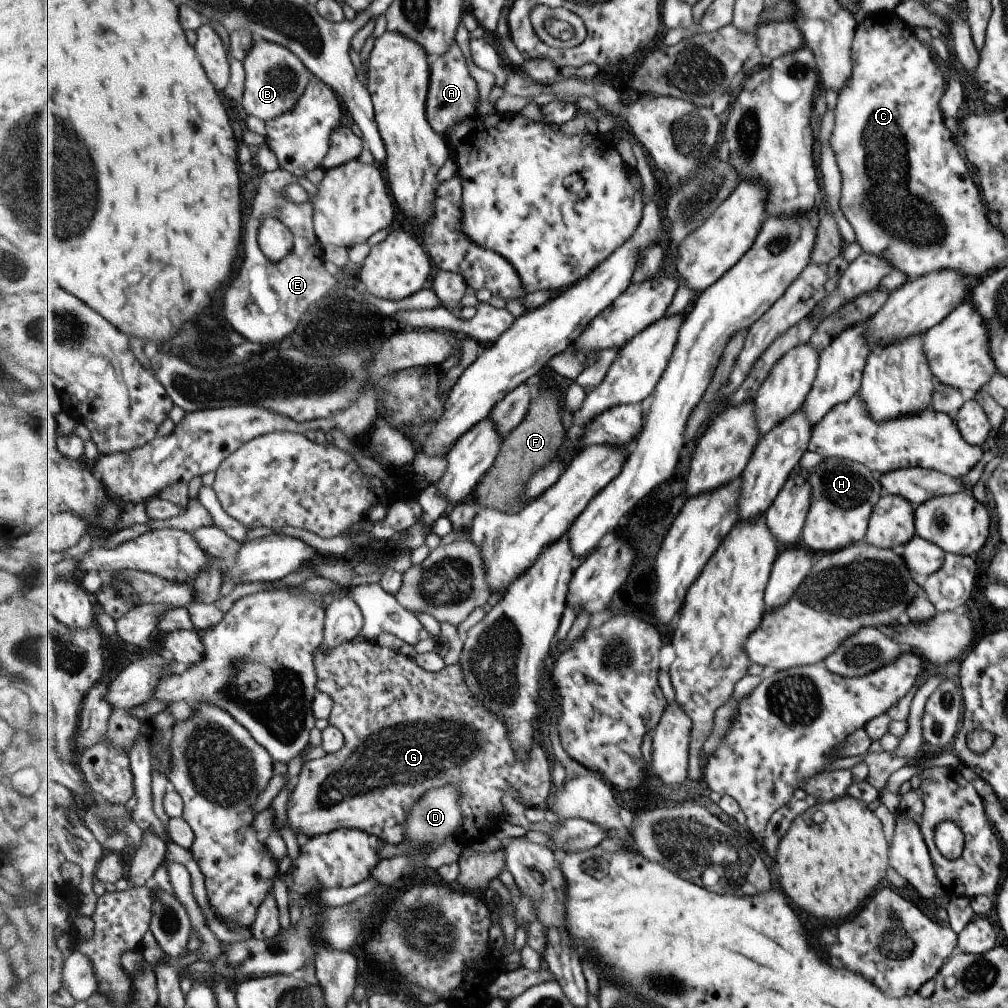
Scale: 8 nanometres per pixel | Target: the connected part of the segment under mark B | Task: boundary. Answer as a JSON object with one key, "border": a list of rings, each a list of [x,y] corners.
{"border":[[[263,38],[253,41],[243,64],[246,70],[246,89],[242,108],[247,115],[258,116],[265,122],[276,119],[285,111],[292,111],[314,76],[292,50]]]}

